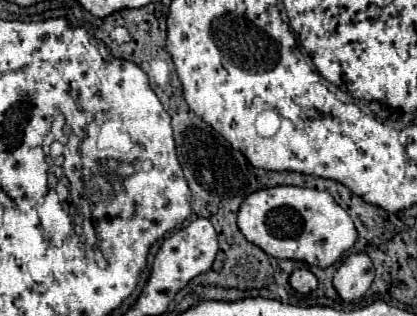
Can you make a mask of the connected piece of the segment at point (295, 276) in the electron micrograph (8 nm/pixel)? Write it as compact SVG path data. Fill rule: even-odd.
M302 267L302 269L292 271L292 275L290 275L290 285L292 285L296 291L300 291L300 293L310 293L310 291L316 289L318 279L314 277L314 273L312 273L310 269Z

